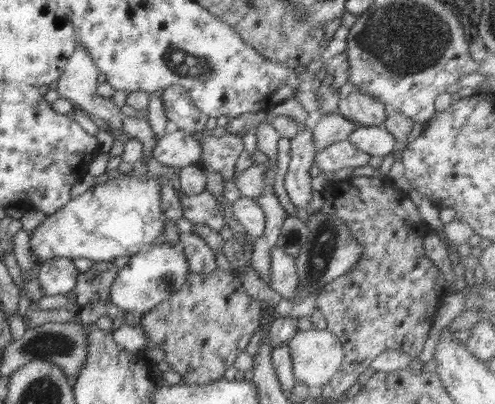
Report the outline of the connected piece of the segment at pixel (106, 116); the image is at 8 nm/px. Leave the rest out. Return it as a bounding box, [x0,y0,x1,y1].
[57,44,122,129]

